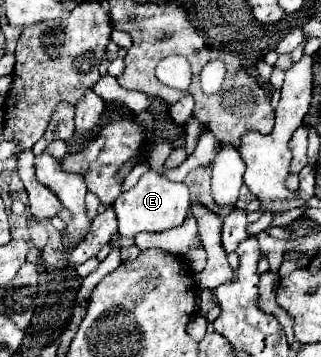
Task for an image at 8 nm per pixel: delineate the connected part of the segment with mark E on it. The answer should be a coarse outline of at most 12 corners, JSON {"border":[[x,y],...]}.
{"border":[[152,169],[114,203],[118,233],[162,233],[190,209],[188,187]]}

